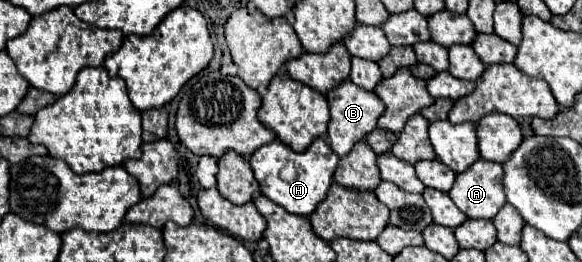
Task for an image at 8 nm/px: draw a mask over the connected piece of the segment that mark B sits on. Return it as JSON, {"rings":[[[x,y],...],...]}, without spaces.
{"rings":[[[344,81],[340,87],[332,89],[326,95],[326,99],[330,105],[330,123],[328,123],[326,143],[330,145],[332,151],[336,151],[340,157],[344,157],[354,147],[354,143],[366,139],[366,135],[376,129],[376,121],[384,113],[384,103],[378,99],[376,93],[360,89],[352,81]]]}

